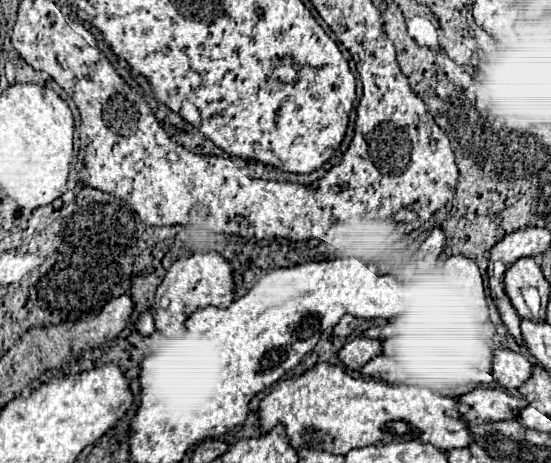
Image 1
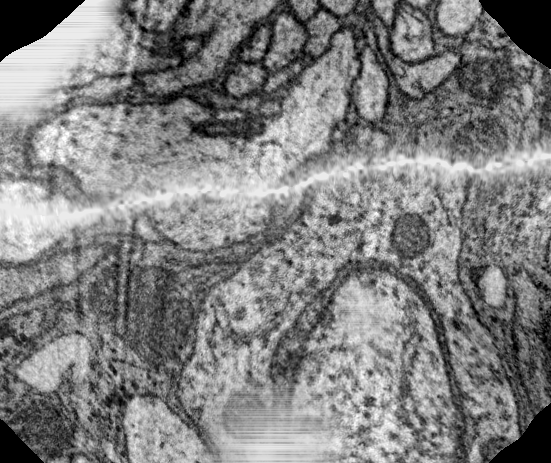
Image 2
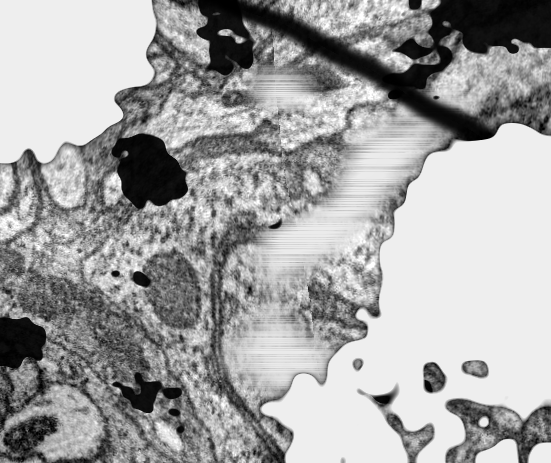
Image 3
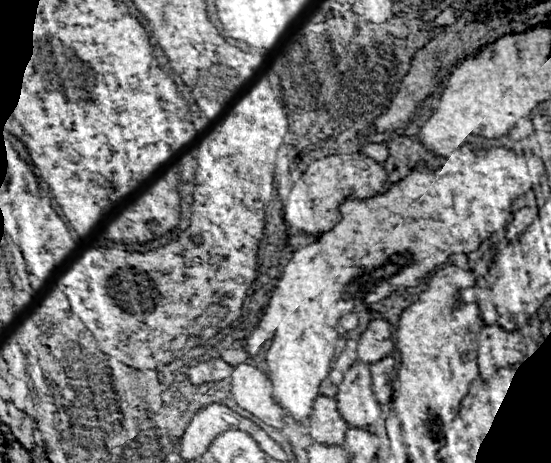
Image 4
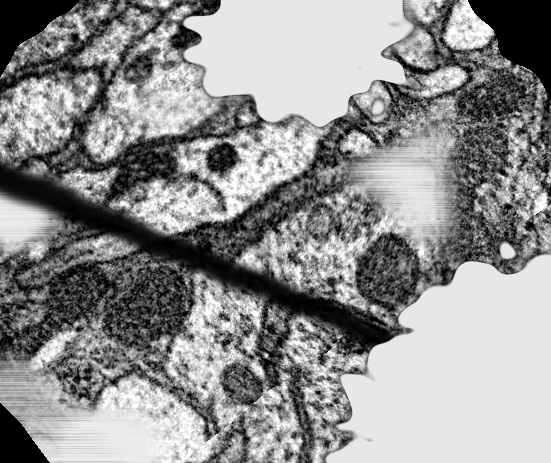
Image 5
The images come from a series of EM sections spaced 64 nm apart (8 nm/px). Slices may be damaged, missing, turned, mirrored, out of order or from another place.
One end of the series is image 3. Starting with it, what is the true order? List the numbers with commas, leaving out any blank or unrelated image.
3, 5, 1, 4, 2

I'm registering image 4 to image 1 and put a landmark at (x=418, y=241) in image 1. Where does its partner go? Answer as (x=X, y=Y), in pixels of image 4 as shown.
(x=208, y=358)

